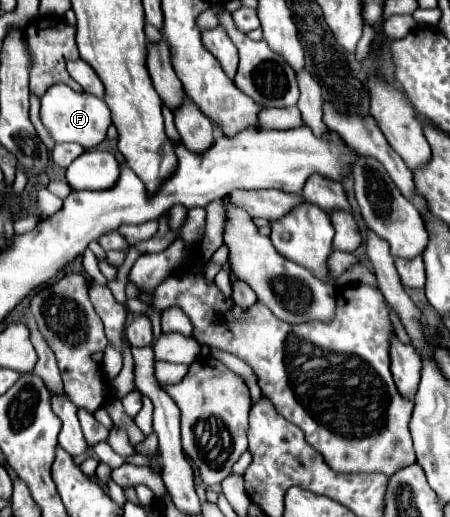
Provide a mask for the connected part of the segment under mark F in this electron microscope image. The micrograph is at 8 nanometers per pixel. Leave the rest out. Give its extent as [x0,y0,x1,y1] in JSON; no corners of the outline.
[40,84,112,150]

